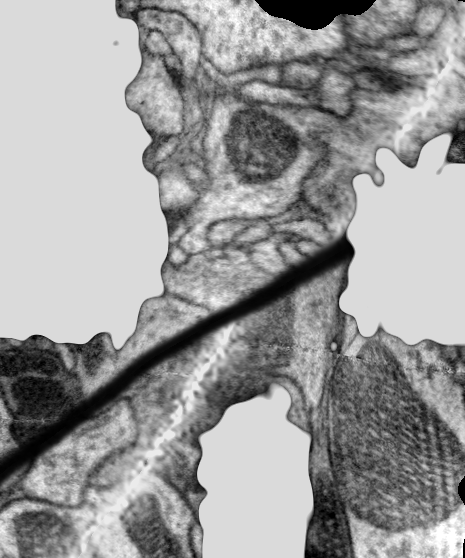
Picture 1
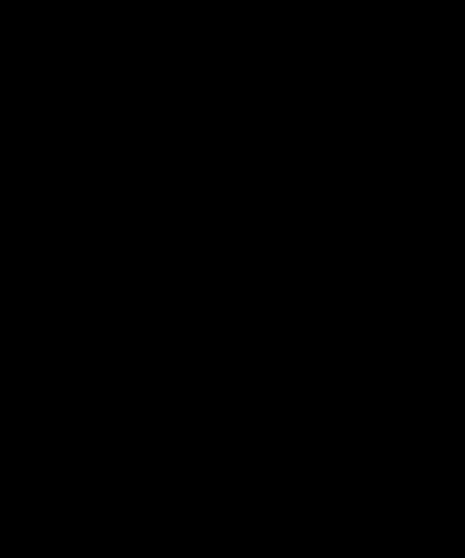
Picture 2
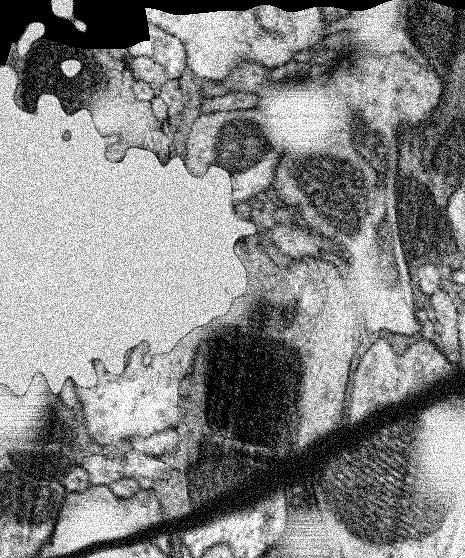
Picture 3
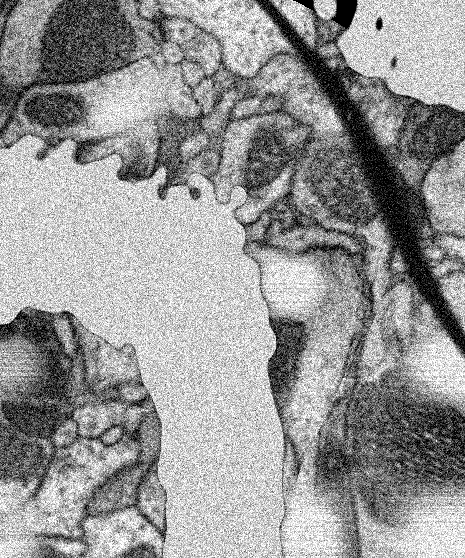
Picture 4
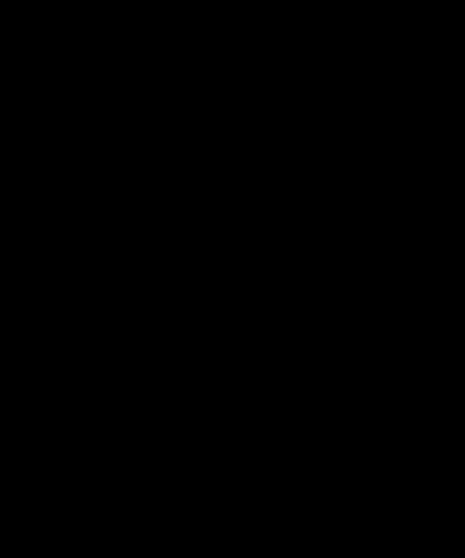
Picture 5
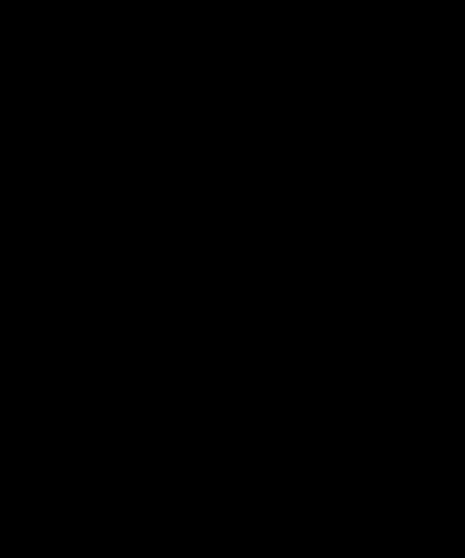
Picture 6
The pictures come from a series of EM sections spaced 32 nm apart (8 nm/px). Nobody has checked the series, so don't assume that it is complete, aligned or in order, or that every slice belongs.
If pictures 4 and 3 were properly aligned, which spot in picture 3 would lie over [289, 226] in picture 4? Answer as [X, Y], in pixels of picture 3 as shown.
[272, 218]

